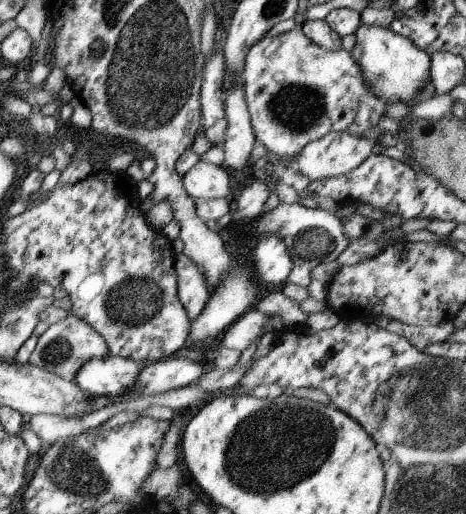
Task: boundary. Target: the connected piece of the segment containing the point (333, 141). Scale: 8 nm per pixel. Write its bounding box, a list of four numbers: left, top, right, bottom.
[294,133,374,181]

